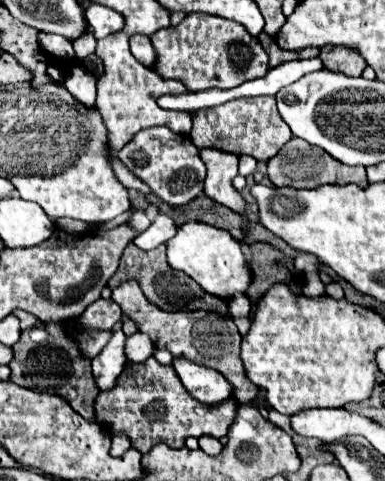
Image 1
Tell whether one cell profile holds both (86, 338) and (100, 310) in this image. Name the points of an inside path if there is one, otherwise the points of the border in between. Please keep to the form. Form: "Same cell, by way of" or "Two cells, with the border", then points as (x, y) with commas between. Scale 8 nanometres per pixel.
Two cells, with the border (78, 318), (78, 320), (83, 325), (86, 325), (88, 328), (112, 330)

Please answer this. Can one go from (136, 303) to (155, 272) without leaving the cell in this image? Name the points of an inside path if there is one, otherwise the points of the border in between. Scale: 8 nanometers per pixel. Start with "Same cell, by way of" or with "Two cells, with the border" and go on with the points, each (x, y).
Two cells, with the border (112, 290), (125, 281), (135, 280), (141, 286), (143, 295), (153, 305), (157, 305), (163, 311), (205, 310), (216, 311), (223, 315)

